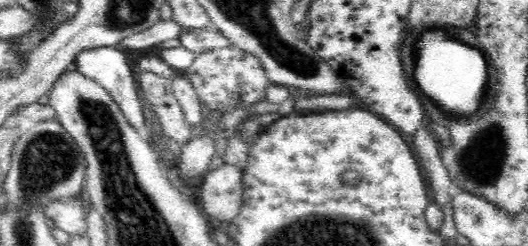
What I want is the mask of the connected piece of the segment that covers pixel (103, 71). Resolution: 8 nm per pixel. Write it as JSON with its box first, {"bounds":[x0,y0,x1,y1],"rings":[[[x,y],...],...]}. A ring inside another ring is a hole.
{"bounds":[75,47,146,133],"rings":[[[115,47],[92,48],[92,50],[84,50],[84,52],[78,54],[75,59],[75,64],[78,71],[88,78],[95,80],[112,95],[112,98],[118,103],[121,113],[126,116],[131,126],[145,133],[146,118],[144,117],[140,98],[138,98],[136,82],[134,81],[134,76],[132,76],[132,68],[130,68],[124,52],[120,52]]]}

